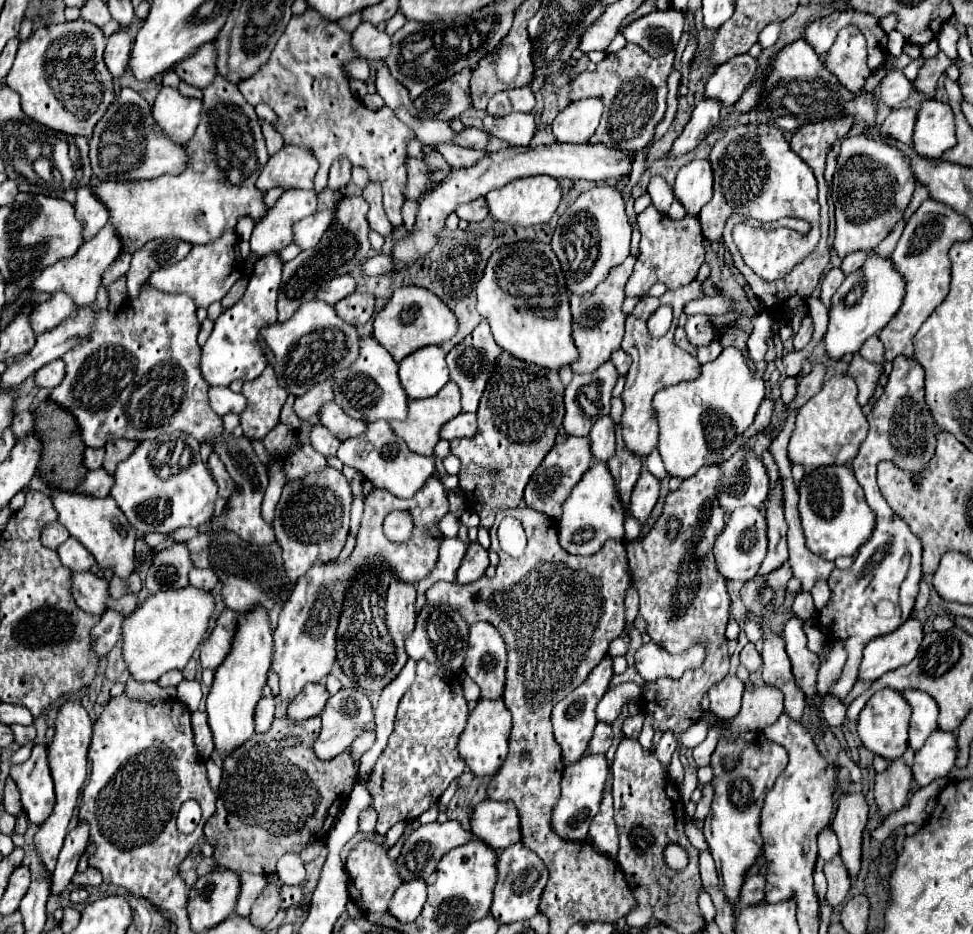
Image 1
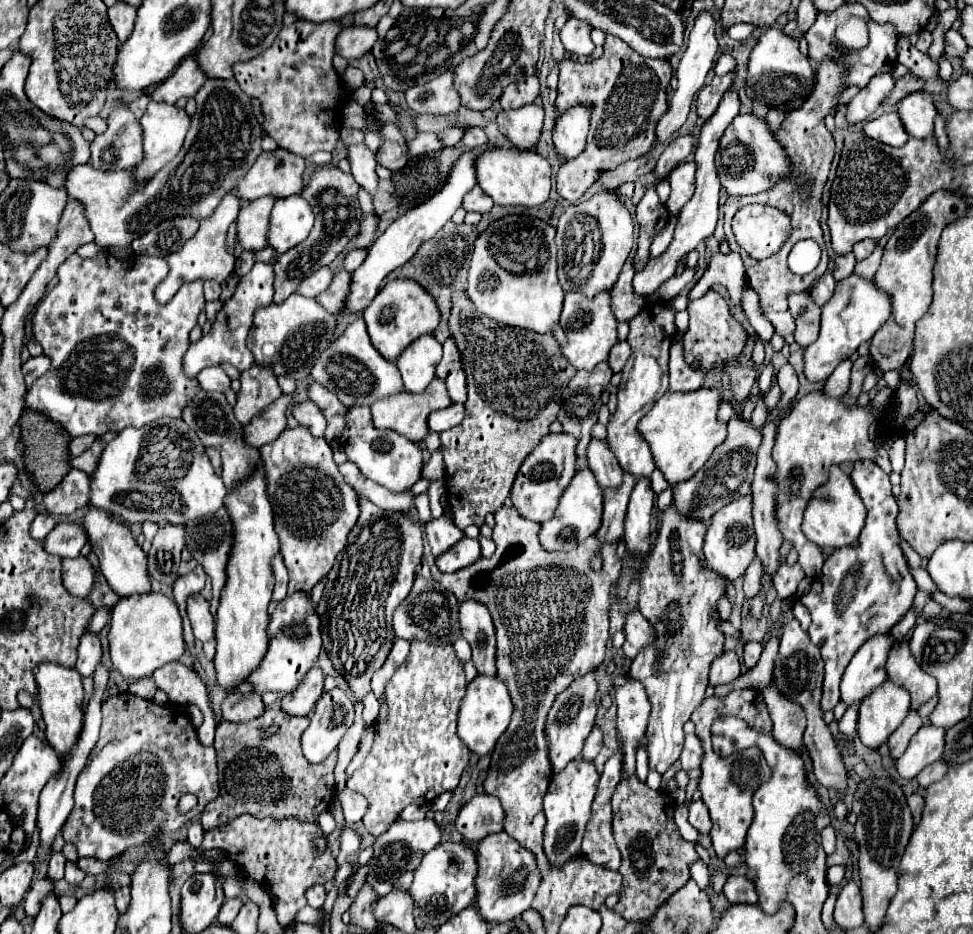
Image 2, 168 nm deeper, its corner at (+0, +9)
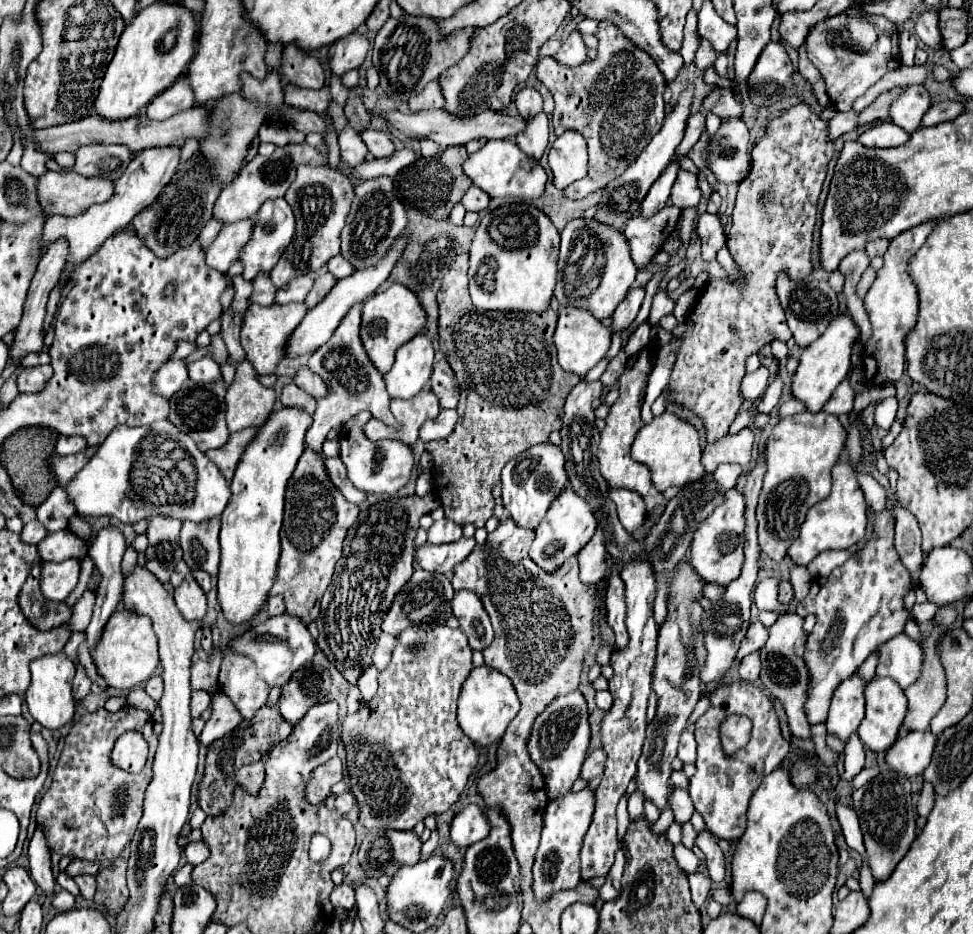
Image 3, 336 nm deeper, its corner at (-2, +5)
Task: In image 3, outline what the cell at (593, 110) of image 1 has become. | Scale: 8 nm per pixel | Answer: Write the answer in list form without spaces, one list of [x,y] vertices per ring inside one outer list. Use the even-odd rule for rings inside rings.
[[[577,130],[557,136],[549,150],[553,182],[559,190],[587,174],[587,142]]]

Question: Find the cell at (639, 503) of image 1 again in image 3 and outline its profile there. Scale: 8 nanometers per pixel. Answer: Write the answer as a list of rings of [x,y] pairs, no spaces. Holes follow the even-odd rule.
[[[635,556],[629,560],[623,570],[621,578],[627,590],[627,630],[629,630],[629,646],[627,650],[617,650],[611,654],[611,666],[615,670],[613,678],[609,680],[609,692],[613,694],[613,708],[603,718],[601,736],[603,748],[607,752],[607,764],[603,772],[603,780],[595,790],[595,814],[593,822],[585,834],[583,848],[581,848],[581,878],[599,878],[607,876],[615,862],[615,854],[619,850],[617,838],[617,818],[615,808],[619,798],[625,794],[629,780],[637,772],[637,760],[641,756],[641,746],[645,740],[645,710],[647,698],[651,694],[651,672],[655,662],[655,640],[657,640],[657,622],[653,618],[653,600],[655,600],[655,572],[651,562]]]

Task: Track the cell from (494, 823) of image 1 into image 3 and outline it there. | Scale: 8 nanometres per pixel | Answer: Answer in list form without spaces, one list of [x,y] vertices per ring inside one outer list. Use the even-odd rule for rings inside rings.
[[[467,804],[451,822],[451,840],[459,848],[469,848],[483,840],[489,834],[489,828],[485,810],[477,804]]]

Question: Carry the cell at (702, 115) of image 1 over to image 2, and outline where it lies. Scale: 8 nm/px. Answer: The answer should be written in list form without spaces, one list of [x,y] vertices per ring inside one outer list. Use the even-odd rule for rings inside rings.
[[[679,136],[679,138],[675,138],[665,148],[665,152],[661,154],[661,158],[655,164],[655,170],[653,172],[655,172],[657,180],[667,178],[677,164],[685,162],[687,156],[689,156],[689,152],[691,152],[691,148],[693,148],[693,136]]]

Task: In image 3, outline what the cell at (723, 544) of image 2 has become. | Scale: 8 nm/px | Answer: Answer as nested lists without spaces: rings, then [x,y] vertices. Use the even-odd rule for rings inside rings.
[[[737,490],[725,494],[725,502],[713,510],[713,514],[695,530],[691,542],[691,564],[697,574],[711,584],[727,586],[739,578],[743,566],[743,546],[745,546],[745,500]]]

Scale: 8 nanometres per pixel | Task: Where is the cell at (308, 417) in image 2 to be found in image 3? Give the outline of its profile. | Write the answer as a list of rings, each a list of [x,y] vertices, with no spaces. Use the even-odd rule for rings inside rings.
[[[295,384],[285,386],[279,400],[281,400],[281,404],[283,404],[285,408],[301,408],[301,410],[307,410],[309,416],[315,414],[315,404],[317,404],[317,402],[315,402],[309,394],[305,394],[303,390],[299,390]]]

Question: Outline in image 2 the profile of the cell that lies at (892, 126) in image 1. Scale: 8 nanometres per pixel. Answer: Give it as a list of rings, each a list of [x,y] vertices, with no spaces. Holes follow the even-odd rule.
[[[885,112],[879,118],[869,120],[863,126],[863,134],[889,146],[903,146],[909,140],[909,134],[901,126],[901,120],[895,112]]]

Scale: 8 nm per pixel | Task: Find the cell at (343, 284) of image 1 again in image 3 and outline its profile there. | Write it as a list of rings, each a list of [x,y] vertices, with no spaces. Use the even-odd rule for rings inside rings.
[[[311,276],[295,278],[295,282],[289,282],[287,286],[283,286],[283,290],[277,290],[277,304],[303,302],[311,288],[313,288],[313,278]]]

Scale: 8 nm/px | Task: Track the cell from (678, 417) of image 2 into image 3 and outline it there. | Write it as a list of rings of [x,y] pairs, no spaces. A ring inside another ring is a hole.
[[[663,412],[661,416],[655,416],[649,424],[645,424],[631,446],[631,456],[651,470],[653,484],[659,492],[667,490],[669,486],[685,486],[691,480],[703,478],[705,466],[701,462],[701,454],[703,450],[695,426],[671,412]]]

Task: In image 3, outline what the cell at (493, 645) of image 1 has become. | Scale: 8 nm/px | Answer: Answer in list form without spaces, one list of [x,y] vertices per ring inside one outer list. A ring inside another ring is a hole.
[[[459,590],[455,592],[451,606],[455,618],[461,624],[461,630],[469,638],[471,650],[485,650],[493,642],[493,628],[481,598],[469,590]]]

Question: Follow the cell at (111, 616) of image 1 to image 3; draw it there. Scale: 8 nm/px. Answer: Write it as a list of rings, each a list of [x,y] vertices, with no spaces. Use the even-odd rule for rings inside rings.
[[[77,664],[77,674],[75,674],[75,680],[73,680],[73,694],[75,694],[75,700],[79,702],[83,696],[87,696],[91,690],[91,680],[87,678],[87,672],[81,664]]]

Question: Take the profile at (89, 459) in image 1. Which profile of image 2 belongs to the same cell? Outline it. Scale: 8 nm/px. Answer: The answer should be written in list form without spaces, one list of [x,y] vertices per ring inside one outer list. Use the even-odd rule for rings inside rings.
[[[89,434],[89,436],[77,436],[77,438],[73,438],[73,440],[69,442],[69,454],[71,454],[71,456],[79,456],[79,454],[85,452],[93,442],[95,442],[95,436],[93,436],[93,434]]]

